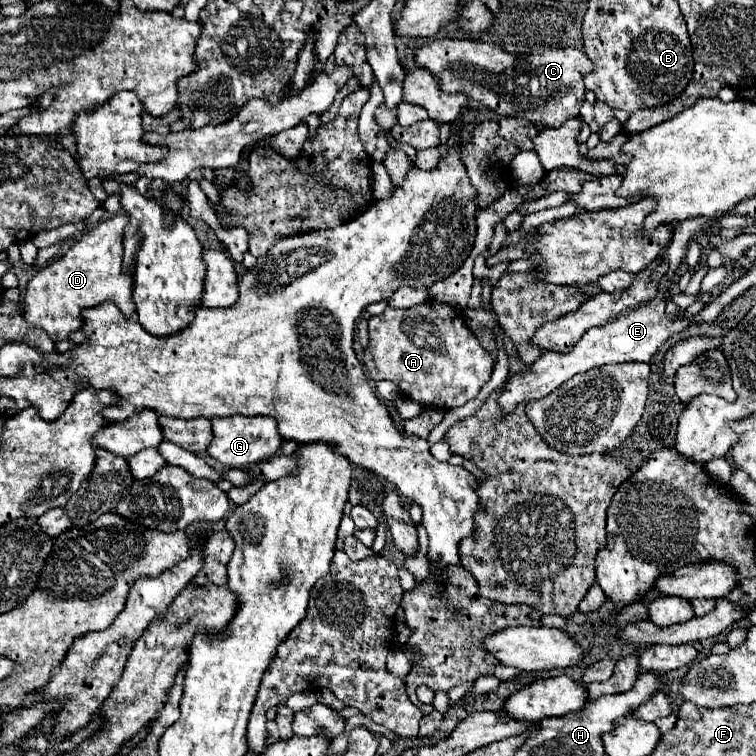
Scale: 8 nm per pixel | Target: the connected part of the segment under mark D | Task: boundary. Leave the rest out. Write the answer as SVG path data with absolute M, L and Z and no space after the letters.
M113 215L101 221L97 227L85 231L85 235L57 261L41 269L27 285L25 293L25 321L35 327L43 327L53 341L67 339L71 331L81 327L81 311L103 301L115 301L123 317L135 313L133 301L133 277L123 271L123 227L129 223L127 215Z

